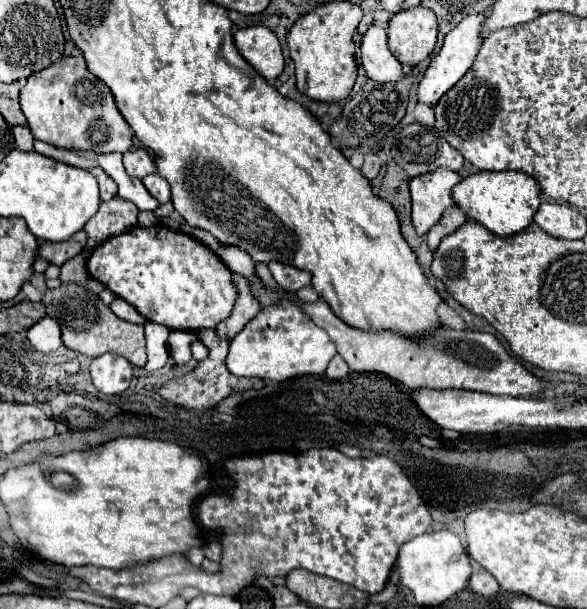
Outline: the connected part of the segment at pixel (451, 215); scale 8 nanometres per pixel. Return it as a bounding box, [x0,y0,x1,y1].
[426,206,468,252]

